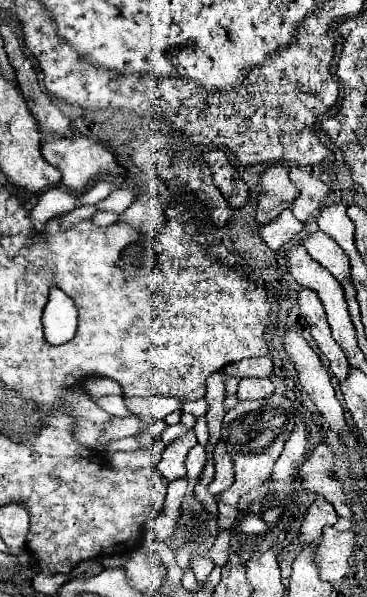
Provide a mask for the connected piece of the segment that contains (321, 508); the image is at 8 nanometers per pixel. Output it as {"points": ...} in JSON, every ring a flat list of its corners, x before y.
{"points":[[316,498,310,504,310,508,306,510,306,518,300,528,302,544,314,542,314,538,320,538,320,534,326,526,334,526,336,522,338,522,338,514,336,514,334,506,324,498]]}

